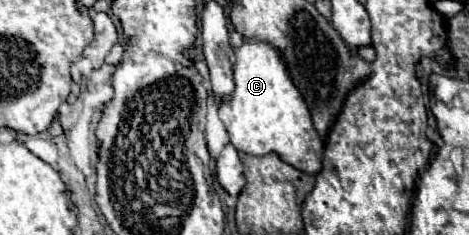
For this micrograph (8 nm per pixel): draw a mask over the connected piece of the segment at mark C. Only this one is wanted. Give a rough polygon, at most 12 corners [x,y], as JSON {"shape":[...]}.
{"shape":[[233,47],[219,107],[235,149],[321,171],[323,139],[281,51]]}

